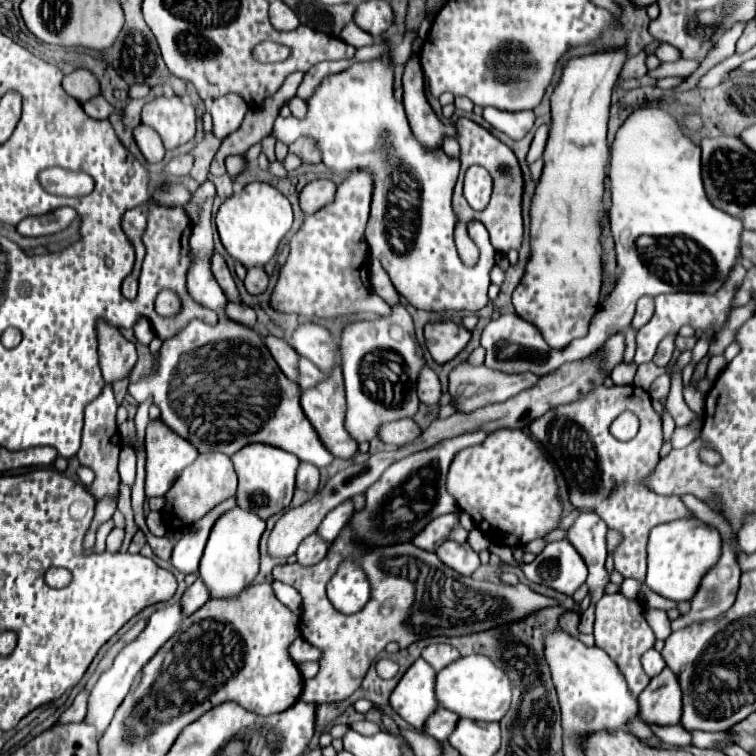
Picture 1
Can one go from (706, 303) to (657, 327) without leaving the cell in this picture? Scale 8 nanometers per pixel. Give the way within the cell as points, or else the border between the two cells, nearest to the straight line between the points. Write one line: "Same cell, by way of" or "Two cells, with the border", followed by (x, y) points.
Same cell, by way of (679, 321)

